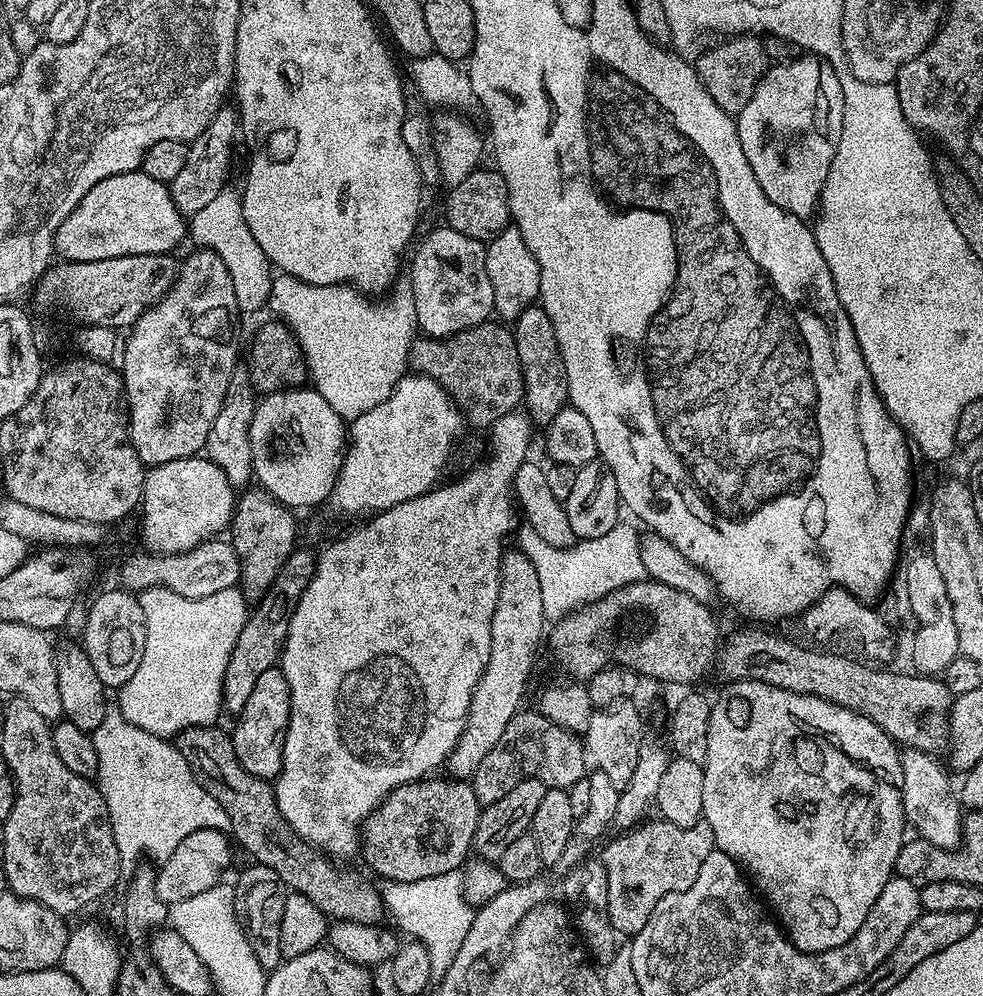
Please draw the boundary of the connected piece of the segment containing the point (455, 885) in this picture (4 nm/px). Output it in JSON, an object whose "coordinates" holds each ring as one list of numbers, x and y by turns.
{"coordinates":[[459,871,447,872,446,874,431,875,430,878,422,878,415,882,394,882,383,879,378,887,387,915,390,918,392,916,404,931,411,932,413,939,427,946,432,975,436,978,442,977,448,967,452,965,462,941,472,926,476,911,464,896,463,875]]}

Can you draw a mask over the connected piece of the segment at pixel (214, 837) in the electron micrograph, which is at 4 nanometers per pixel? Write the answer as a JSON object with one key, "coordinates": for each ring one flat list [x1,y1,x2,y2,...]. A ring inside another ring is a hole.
{"coordinates":[[218,828,194,830,194,834,182,838,182,842,178,842,178,850,174,850,174,854,155,869,158,898,171,906,182,902,182,898,194,898,194,894,202,894,202,890,210,890,221,883,232,860,232,848,234,844,229,833]]}

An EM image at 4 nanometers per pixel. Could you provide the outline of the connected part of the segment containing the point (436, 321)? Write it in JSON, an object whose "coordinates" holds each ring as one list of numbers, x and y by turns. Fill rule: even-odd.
{"coordinates":[[439,226,420,245,415,245,412,256,412,281,410,287,414,298,416,323,419,331,425,336,439,338,453,336,459,332,470,330,474,326,485,323,494,312,494,290,490,286,490,278,486,274,485,245,466,234,458,234,458,230,447,226]]}

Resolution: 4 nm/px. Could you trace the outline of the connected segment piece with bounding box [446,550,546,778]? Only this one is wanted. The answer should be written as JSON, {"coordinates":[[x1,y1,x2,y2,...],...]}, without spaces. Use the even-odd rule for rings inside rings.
{"coordinates":[[505,551,504,557,500,559,498,606,490,622,490,658,470,698,468,721,464,724,454,750,447,758,446,769,448,768,449,777,471,777,472,772,478,770,478,762,482,762,482,758,486,758,486,754,494,750,498,738,502,738,506,731,506,726,510,726,510,718,514,718,514,714,521,711,520,702,528,686,528,675,532,672,532,655,539,644,541,647,545,632,546,621,538,574,534,574,534,566,523,552]]}

